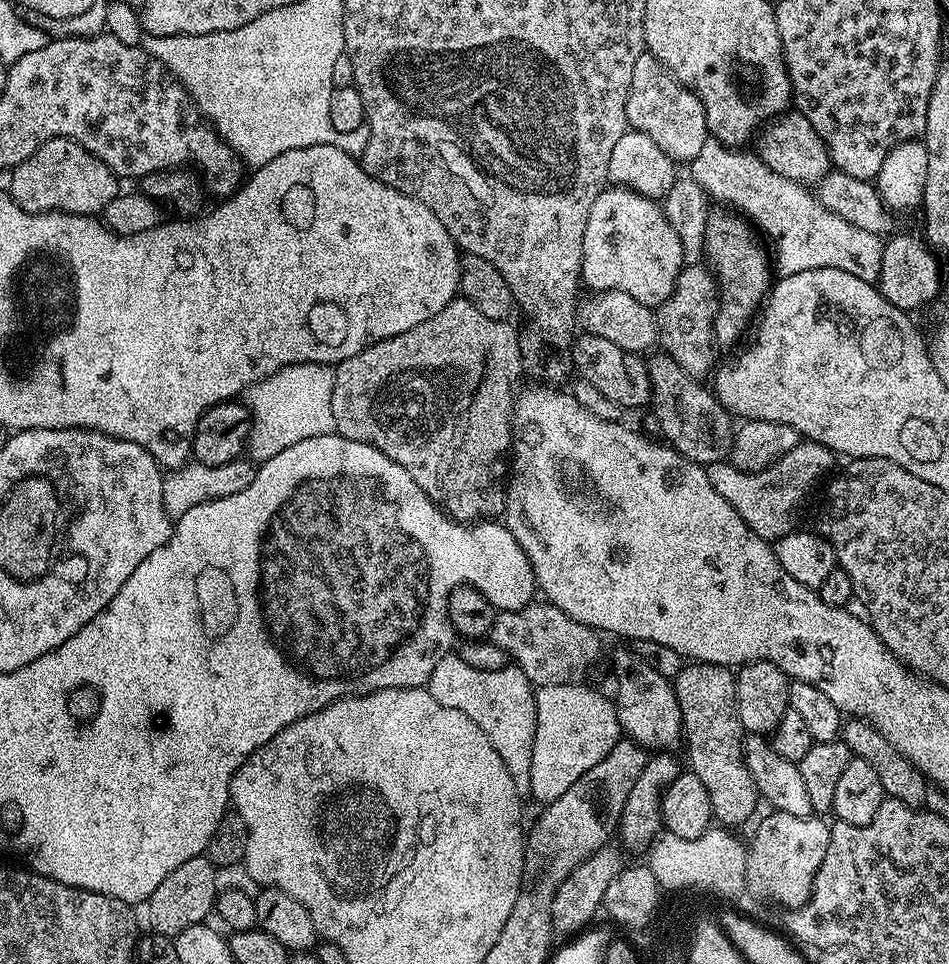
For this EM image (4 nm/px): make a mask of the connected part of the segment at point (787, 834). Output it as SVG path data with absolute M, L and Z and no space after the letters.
M775 810L767 813L769 816L756 828L752 836L752 844L747 845L748 861L744 883L747 891L753 892L760 900L769 900L772 904L781 904L784 910L801 908L810 898L812 883L822 866L822 858L826 858L826 846L830 846L830 824L819 815L795 816Z

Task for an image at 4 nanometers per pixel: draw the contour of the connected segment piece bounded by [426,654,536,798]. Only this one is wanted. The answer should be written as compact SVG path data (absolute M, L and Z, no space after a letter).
M449 654L434 666L434 674L426 687L434 699L442 702L442 706L462 710L462 714L466 714L466 718L470 718L470 722L490 738L490 746L494 746L494 750L498 750L498 758L506 762L506 770L510 770L510 778L514 778L520 797L531 797L530 764L536 724L536 693L526 674L515 666L482 670L470 666L458 654Z

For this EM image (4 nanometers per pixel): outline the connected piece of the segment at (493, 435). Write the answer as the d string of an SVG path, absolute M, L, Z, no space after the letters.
M457 298L451 300L442 310L438 310L438 314L434 314L434 318L430 318L426 322L422 322L422 326L414 326L414 330L406 330L406 334L394 334L390 338L386 338L382 342L374 342L369 348L364 348L358 354L354 354L350 358L346 358L341 364L335 365L334 371L334 390L332 391L332 405L334 406L334 426L336 427L335 435L345 436L354 442L362 442L374 446L378 450L382 450L382 454L386 454L386 458L390 458L394 462L398 462L398 466L402 466L402 470L406 470L406 474L410 474L410 478L414 478L414 482L418 482L418 486L424 493L430 497L444 512L447 512L453 520L461 522L484 522L489 518L496 518L503 513L504 498L506 495L506 477L510 472L510 453L512 451L512 401L517 395L518 387L516 383L520 380L520 364L522 365L522 340L516 337L516 332L511 328L512 324L507 320L495 320L494 318L486 318L481 311L476 310L474 305L466 299Z

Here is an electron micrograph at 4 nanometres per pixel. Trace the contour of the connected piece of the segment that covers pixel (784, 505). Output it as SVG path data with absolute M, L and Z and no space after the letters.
M805 439L764 471L738 471L729 461L709 464L706 471L714 490L730 502L746 524L763 540L775 542L795 531L798 510L818 480L833 466L834 459L831 448Z

